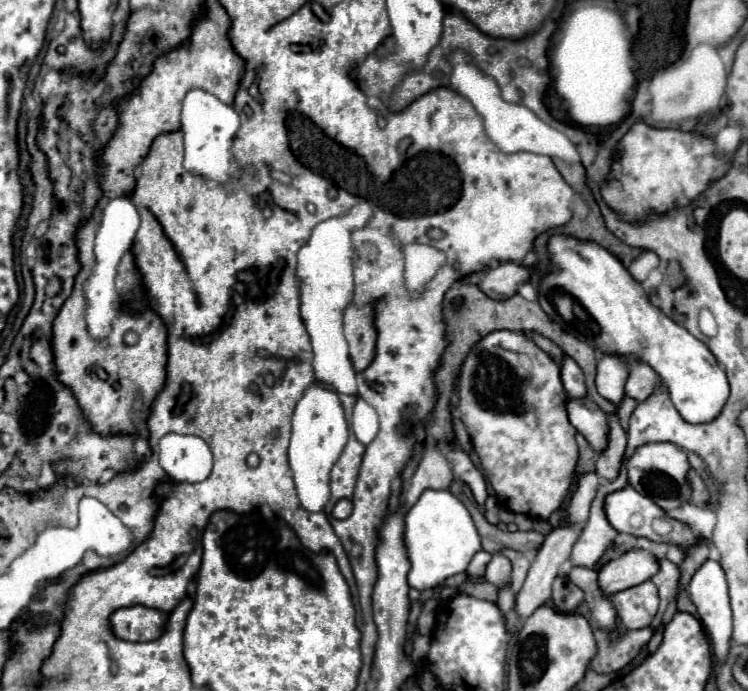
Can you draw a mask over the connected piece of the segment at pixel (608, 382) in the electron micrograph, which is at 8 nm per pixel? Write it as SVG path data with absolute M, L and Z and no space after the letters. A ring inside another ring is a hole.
M600 354L598 376L596 376L598 392L610 402L620 404L624 398L624 384L628 380L628 374L630 374L630 368L626 366L624 358Z

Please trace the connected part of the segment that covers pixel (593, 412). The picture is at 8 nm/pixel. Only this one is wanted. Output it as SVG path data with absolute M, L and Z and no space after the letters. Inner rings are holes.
M568 398L570 424L590 442L596 454L608 446L608 416L590 398Z

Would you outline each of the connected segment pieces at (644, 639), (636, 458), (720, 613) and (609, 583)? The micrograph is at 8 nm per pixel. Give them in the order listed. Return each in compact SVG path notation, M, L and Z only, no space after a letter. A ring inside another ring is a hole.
M654 628L628 630L622 638L618 638L616 642L610 642L604 632L594 630L596 642L598 642L598 652L592 658L590 666L600 674L618 672L620 666L628 666L628 662L632 662L638 656L640 646L648 644L652 634L654 634Z
M660 442L660 444L644 444L640 446L632 458L628 460L628 478L630 478L630 486L648 496L650 500L654 500L660 508L664 510L672 510L672 508L682 508L684 504L690 502L692 498L692 488L688 484L688 458L686 452L682 448L678 448L676 444L670 442Z
M706 560L696 574L692 576L690 584L688 584L688 596L692 600L692 604L698 610L700 622L710 638L712 650L714 650L714 658L718 662L724 662L730 654L730 642L732 642L732 610L730 610L730 598L728 598L728 584L726 584L726 574L722 570L722 566L718 562Z
M630 550L608 562L600 570L598 582L604 594L614 594L650 580L658 568L658 556L650 550Z

